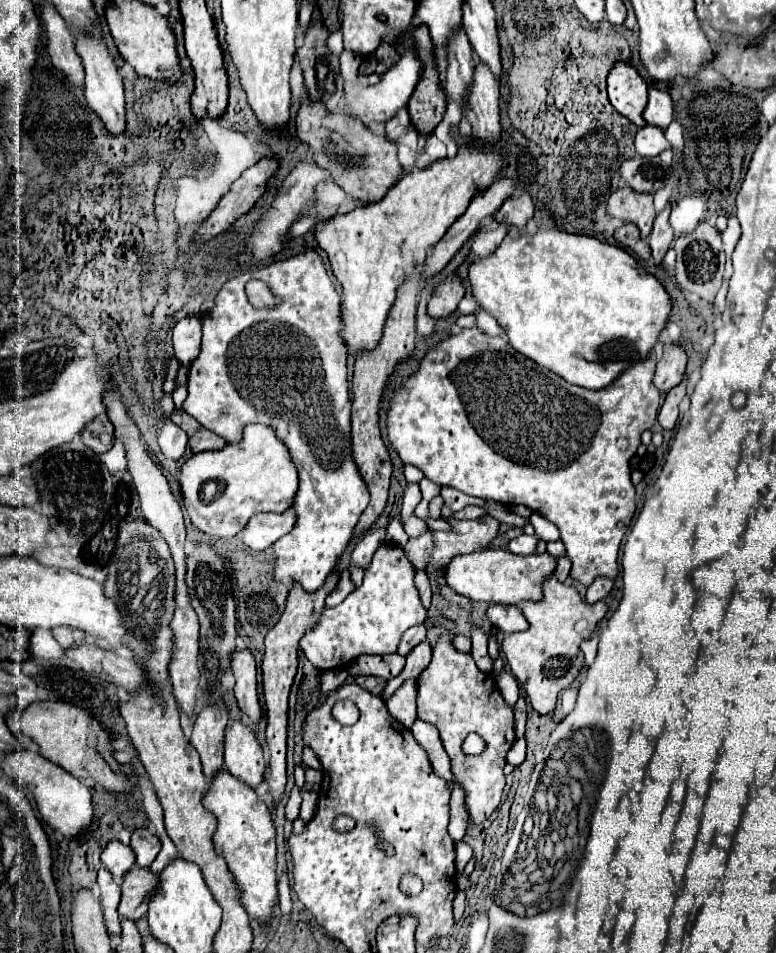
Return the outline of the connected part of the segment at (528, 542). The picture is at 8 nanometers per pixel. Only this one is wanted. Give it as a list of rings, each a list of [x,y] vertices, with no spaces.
[[[521,534],[517,538],[513,538],[509,542],[509,550],[513,554],[521,554],[521,556],[527,556],[527,554],[533,554],[535,548],[537,548],[537,538],[535,536],[527,536],[527,534]]]

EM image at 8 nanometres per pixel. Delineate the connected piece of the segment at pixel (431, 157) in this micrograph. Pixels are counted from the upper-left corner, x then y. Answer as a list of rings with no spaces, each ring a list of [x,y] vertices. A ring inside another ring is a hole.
[[[431,132],[431,134],[425,134],[423,142],[425,142],[425,146],[423,146],[423,150],[417,154],[417,162],[415,162],[417,168],[425,168],[425,166],[429,166],[429,164],[435,162],[435,160],[445,158],[445,154],[447,154],[445,142],[441,142],[433,132]]]

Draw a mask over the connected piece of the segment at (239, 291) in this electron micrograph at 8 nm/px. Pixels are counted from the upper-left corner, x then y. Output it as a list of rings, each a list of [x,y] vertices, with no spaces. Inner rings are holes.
[[[303,252],[303,254],[295,254],[287,260],[279,260],[279,262],[273,262],[261,270],[251,270],[251,272],[245,272],[245,274],[239,274],[237,278],[231,278],[223,288],[221,292],[217,294],[215,298],[215,308],[209,310],[207,314],[203,314],[203,340],[201,340],[201,352],[199,356],[193,360],[193,364],[189,366],[189,376],[187,376],[187,400],[183,404],[183,410],[193,416],[201,426],[209,428],[211,432],[219,434],[221,438],[225,438],[227,444],[233,444],[233,442],[241,442],[243,438],[243,426],[245,424],[267,424],[275,430],[277,438],[283,440],[283,444],[289,448],[289,454],[291,454],[291,460],[295,462],[297,466],[297,472],[299,472],[299,490],[295,494],[295,502],[293,502],[293,510],[295,510],[295,526],[293,530],[283,536],[281,540],[277,540],[271,550],[275,554],[275,568],[273,568],[273,578],[283,582],[283,580],[291,580],[291,582],[297,582],[303,586],[305,592],[315,592],[319,590],[327,576],[335,570],[341,554],[345,552],[349,540],[353,538],[353,528],[355,524],[359,522],[359,516],[361,512],[365,510],[367,502],[369,502],[369,490],[367,490],[367,484],[365,480],[361,478],[359,470],[357,470],[357,464],[353,462],[353,456],[351,456],[351,396],[349,396],[349,380],[347,380],[347,346],[343,342],[343,322],[341,322],[341,298],[321,262],[321,258],[317,256],[317,252]],[[249,280],[263,280],[267,282],[269,290],[273,296],[279,298],[279,304],[273,306],[273,308],[255,308],[251,306],[247,294],[245,294],[245,284]]]

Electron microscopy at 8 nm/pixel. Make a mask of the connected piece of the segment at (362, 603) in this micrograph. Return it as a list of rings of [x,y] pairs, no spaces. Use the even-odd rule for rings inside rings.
[[[381,544],[371,566],[365,570],[363,584],[353,590],[339,606],[325,608],[315,630],[301,638],[301,650],[321,672],[349,664],[361,654],[393,654],[399,640],[415,624],[421,624],[427,610],[415,588],[415,570],[403,548]]]

